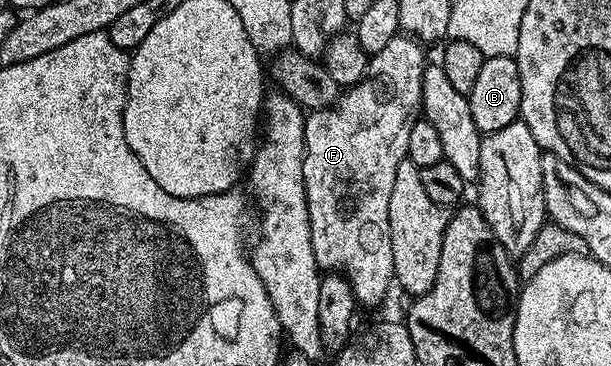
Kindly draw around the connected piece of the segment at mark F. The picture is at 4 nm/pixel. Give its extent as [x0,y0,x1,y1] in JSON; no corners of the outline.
[302,34,428,305]

